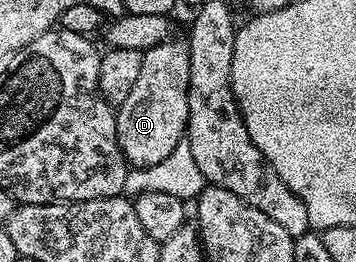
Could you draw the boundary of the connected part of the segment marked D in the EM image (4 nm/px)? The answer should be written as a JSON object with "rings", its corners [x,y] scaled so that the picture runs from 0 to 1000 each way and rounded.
{"rings":[[[478,141],[455,164],[427,168],[402,206],[402,263],[390,263],[390,298],[357,355],[357,385],[329,412],[329,534],[351,588],[351,618],[374,637],[447,630],[520,531],[520,481],[531,458],[531,313],[537,309],[537,218],[531,168],[517,145]]]}

